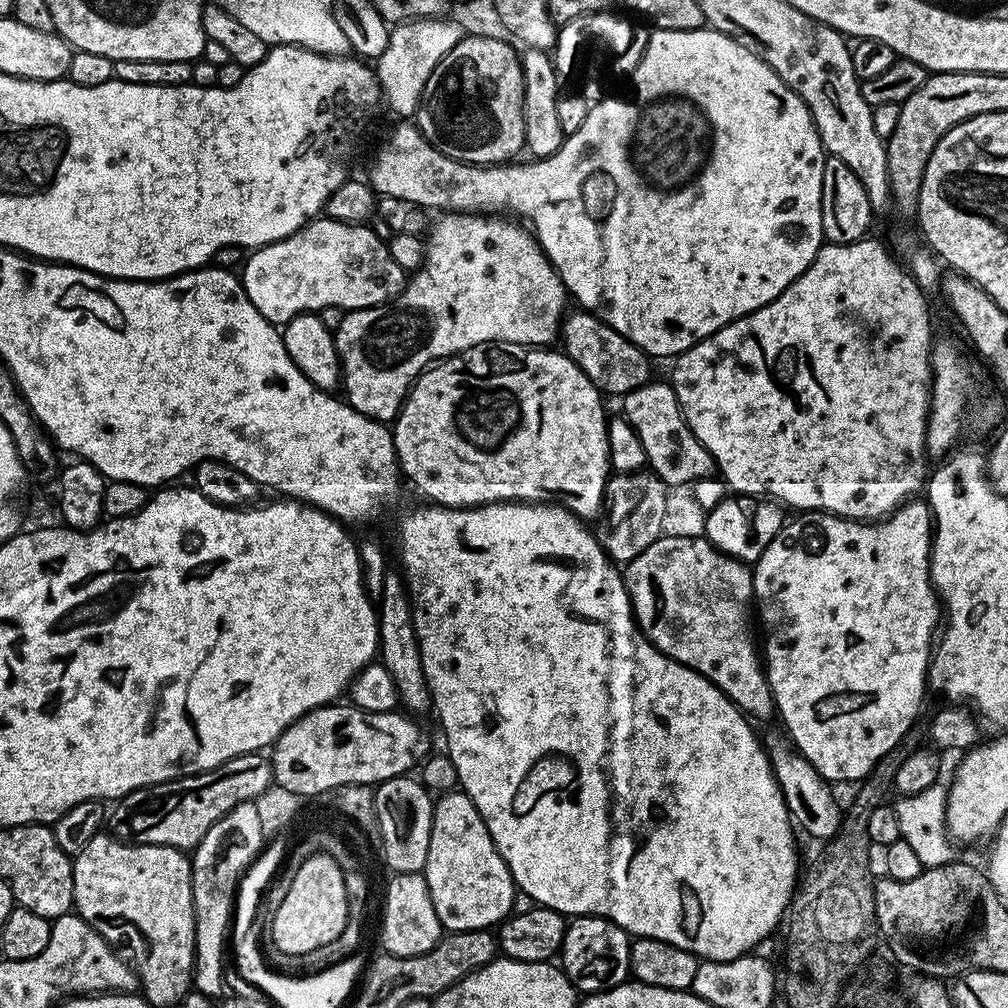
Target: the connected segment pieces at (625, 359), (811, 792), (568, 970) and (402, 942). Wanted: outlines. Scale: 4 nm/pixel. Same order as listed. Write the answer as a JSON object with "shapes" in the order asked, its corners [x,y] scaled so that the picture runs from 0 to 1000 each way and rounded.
{"shapes":[[[[571,308],[571,311],[564,311],[560,315],[556,337],[560,339],[558,345],[561,352],[573,362],[597,391],[609,391],[611,395],[617,395],[621,390],[636,385],[646,378],[645,360],[647,359],[643,351],[636,348],[619,332],[613,331],[599,317],[581,308]]],[[[766,726],[762,731],[757,731],[756,737],[789,820],[793,824],[795,821],[796,824],[803,825],[808,832],[813,833],[813,835],[824,833],[832,825],[835,813],[835,798],[833,802],[828,788],[825,787],[826,779],[818,774],[815,768],[812,768],[812,764],[808,764],[808,760],[799,750],[784,741],[781,729],[773,730],[772,727]]],[[[573,909],[564,916],[554,952],[572,985],[600,984],[624,971],[626,941],[624,926],[607,913],[600,909]]],[[[399,865],[388,870],[385,886],[381,889],[381,918],[376,918],[375,933],[381,936],[380,943],[387,948],[418,948],[437,934],[438,922],[435,907],[431,907],[431,895],[420,868],[415,865]]]]}

